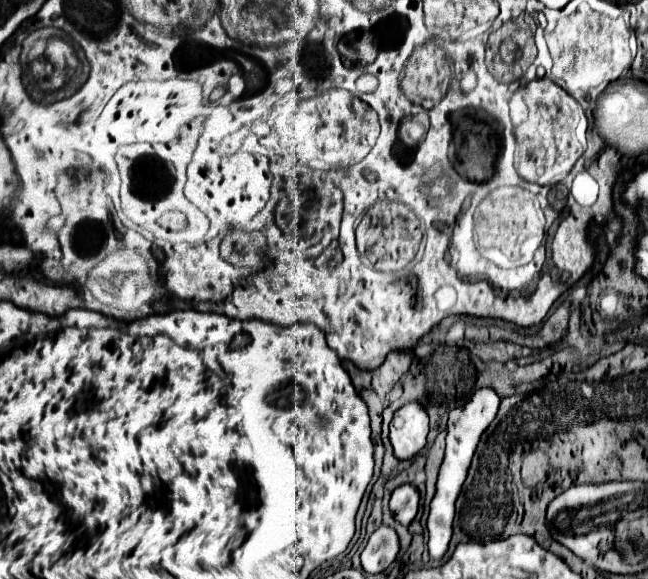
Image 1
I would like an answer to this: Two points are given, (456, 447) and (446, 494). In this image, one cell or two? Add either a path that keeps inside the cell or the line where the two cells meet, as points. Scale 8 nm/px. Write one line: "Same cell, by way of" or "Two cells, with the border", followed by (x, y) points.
Same cell, by way of (461, 457)

